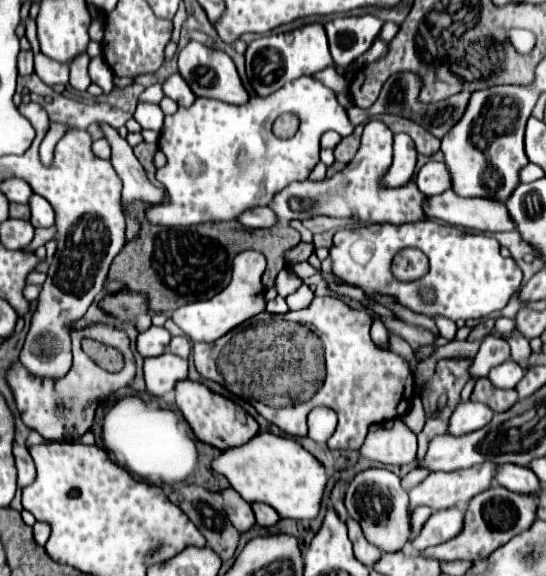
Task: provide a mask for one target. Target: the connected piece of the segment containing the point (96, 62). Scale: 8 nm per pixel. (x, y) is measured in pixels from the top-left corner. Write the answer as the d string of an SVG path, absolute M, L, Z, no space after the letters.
M101 56L91 58L91 62L89 62L89 76L91 76L91 82L95 82L97 86L103 88L103 92L111 92L115 88L113 72L107 66L107 62L103 62Z

